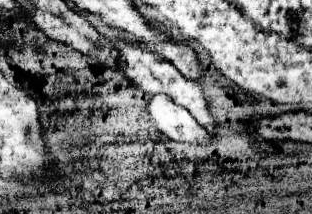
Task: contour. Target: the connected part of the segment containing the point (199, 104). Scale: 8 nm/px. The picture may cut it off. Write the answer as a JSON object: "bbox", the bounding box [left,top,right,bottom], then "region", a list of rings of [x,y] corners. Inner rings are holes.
{"bbox":[112,39,218,133],"region":[[[112,39],[112,43],[114,43],[114,47],[120,51],[120,57],[118,57],[118,59],[120,59],[122,71],[126,73],[126,77],[128,77],[134,85],[138,85],[138,87],[144,89],[144,91],[164,93],[164,95],[170,97],[174,103],[186,107],[186,109],[190,111],[190,115],[192,115],[200,125],[204,125],[204,127],[208,129],[208,133],[214,133],[214,131],[216,131],[218,123],[212,119],[212,113],[208,111],[208,99],[206,99],[206,95],[204,95],[200,83],[186,79],[170,61],[164,61],[162,57],[158,57],[158,55],[146,51],[144,47],[128,45],[128,43],[122,41],[122,39]]]}

